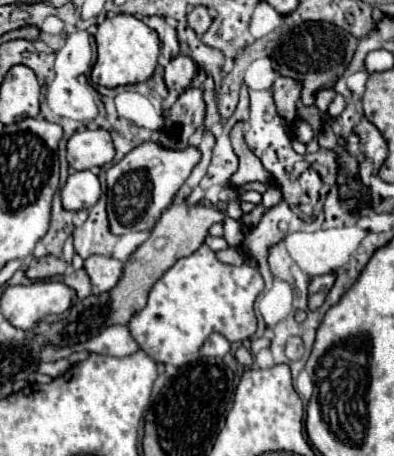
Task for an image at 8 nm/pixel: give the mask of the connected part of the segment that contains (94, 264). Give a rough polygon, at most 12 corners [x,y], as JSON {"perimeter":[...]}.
{"perimeter":[[91,255],[83,269],[93,293],[113,289],[123,263],[113,257]]}

